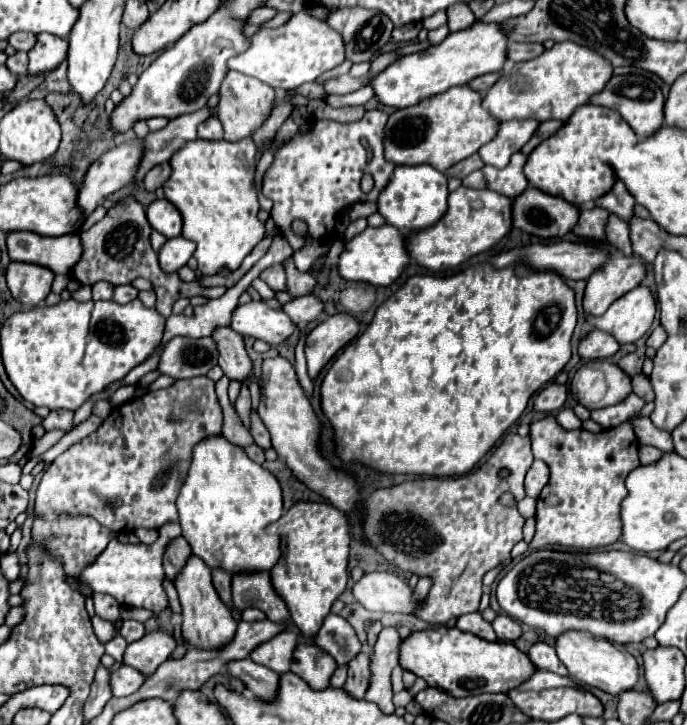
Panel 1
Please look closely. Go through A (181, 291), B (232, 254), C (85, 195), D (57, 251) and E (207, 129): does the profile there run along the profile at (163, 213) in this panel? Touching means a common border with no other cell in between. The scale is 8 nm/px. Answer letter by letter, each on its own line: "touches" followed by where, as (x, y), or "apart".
A: touches (148, 219)
B: touches (178, 211)
C: apart
D: apart
E: apart

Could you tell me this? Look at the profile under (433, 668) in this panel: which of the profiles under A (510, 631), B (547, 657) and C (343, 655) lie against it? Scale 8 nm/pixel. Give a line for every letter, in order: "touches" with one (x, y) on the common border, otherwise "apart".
A: touches (505, 641)
B: touches (533, 661)
C: apart

